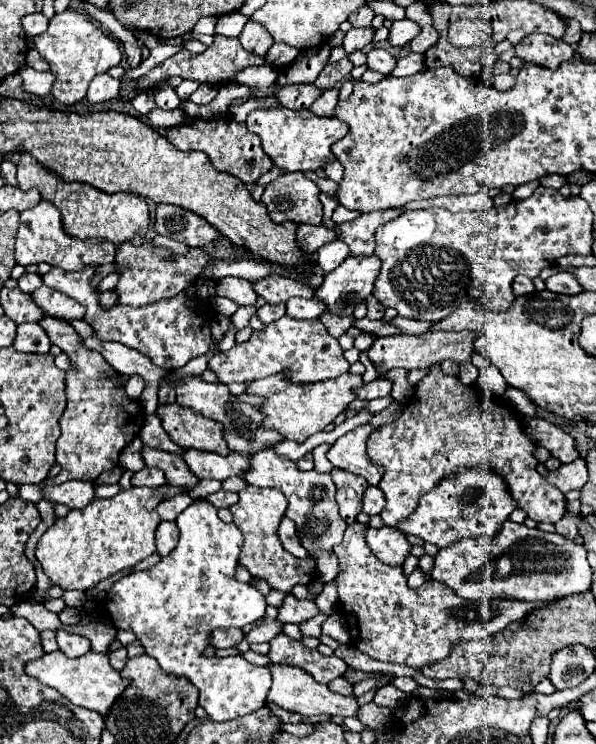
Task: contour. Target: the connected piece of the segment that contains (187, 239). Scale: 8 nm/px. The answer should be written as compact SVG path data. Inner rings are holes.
M159 203L155 211L155 231L159 235L181 241L189 247L203 247L219 239L219 231L203 217L177 205Z

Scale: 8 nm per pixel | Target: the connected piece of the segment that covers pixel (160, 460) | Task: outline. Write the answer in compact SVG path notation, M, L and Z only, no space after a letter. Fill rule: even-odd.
M143 447L143 459L147 467L157 467L163 469L165 477L169 483L183 487L185 491L193 489L197 485L197 477L191 473L191 469L187 467L187 463L183 463L183 459L175 453L167 453L167 451L159 451L153 447Z

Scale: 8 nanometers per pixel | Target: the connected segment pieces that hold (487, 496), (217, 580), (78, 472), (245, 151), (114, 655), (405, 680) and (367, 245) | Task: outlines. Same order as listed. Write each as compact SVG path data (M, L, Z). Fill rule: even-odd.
M477 467L475 471L461 471L459 475L437 483L435 491L423 495L411 519L401 523L397 529L405 535L417 535L425 543L433 543L443 549L465 537L495 535L513 509L517 509L517 503L505 489L503 481L493 471L487 471L487 467Z
M205 499L193 501L181 515L177 517L177 527L181 531L177 547L163 557L155 567L147 571L135 571L123 575L113 587L107 591L103 599L99 599L103 611L109 611L109 621L117 629L133 631L137 641L141 641L145 653L157 659L159 667L165 673L187 677L199 691L199 705L207 711L211 721L229 721L241 715L247 715L265 705L267 691L271 687L271 673L267 667L257 667L245 657L205 657L203 651L209 645L209 633L223 627L245 627L265 615L265 597L251 585L239 583L235 579L235 569L239 565L239 553L243 545L243 533L233 523L225 523L217 517L217 509L211 507Z
M45 315L39 325L45 329L51 343L61 347L61 351L71 359L71 369L65 375L67 407L59 421L61 437L57 439L55 453L61 471L57 477L45 481L43 485L63 483L69 479L95 481L105 469L111 469L119 463L119 453L139 435L145 423L143 407L139 401L127 397L121 375L107 363L107 359L81 345L79 335L67 321Z
M223 115L219 119L209 119L209 121L201 121L201 119L193 119L191 123L181 123L169 129L163 129L161 135L165 139L169 139L173 145L177 145L181 151L203 151L209 155L211 163L225 173L231 173L233 177L241 179L245 185L255 183L263 173L267 173L273 163L271 159L265 155L265 151L261 149L259 137L251 135L245 127L245 123L237 123L231 115Z
M125 647L109 653L109 663L111 663L111 667L113 667L115 671L121 671L123 665L125 665L125 661L127 661L127 651L125 651Z
M395 677L395 679L393 679L393 685L395 685L397 689L401 689L401 691L405 691L407 695L411 695L411 693L419 687L419 683L417 683L413 677Z
M399 209L361 213L357 219L337 227L337 239L347 243L351 257L367 257L375 249L375 229L387 221L393 221L399 213Z

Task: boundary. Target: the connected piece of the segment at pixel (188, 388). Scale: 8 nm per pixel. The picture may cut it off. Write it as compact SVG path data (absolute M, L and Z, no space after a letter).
M199 377L185 379L177 387L177 403L181 407L189 407L189 409L193 409L201 415L207 415L207 419L213 419L213 421L221 423L223 429L225 429L227 445L233 451L255 453L255 451L261 451L261 449L265 449L265 447L283 439L277 431L263 431L259 427L259 411L255 411L255 407L251 407L249 403L241 403L235 397L231 397L227 385L223 385L223 383L217 383L217 385L215 383L205 383Z

